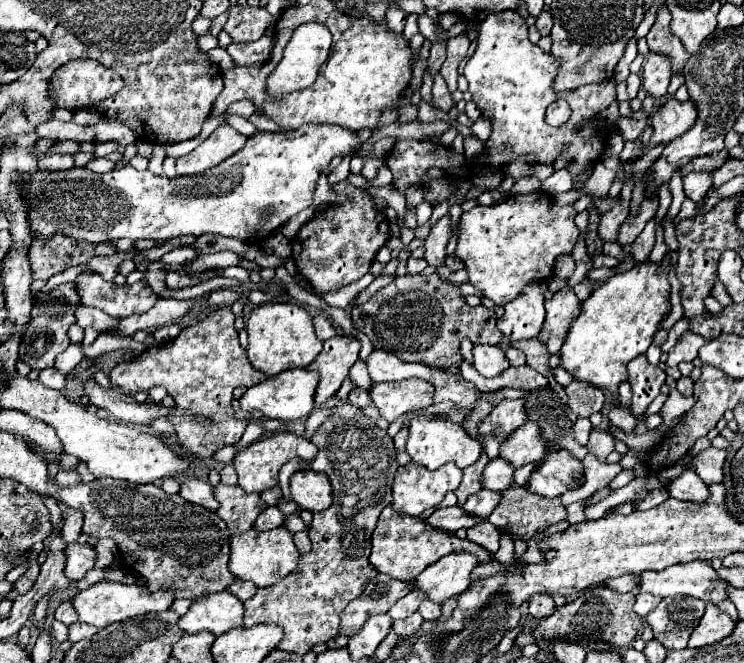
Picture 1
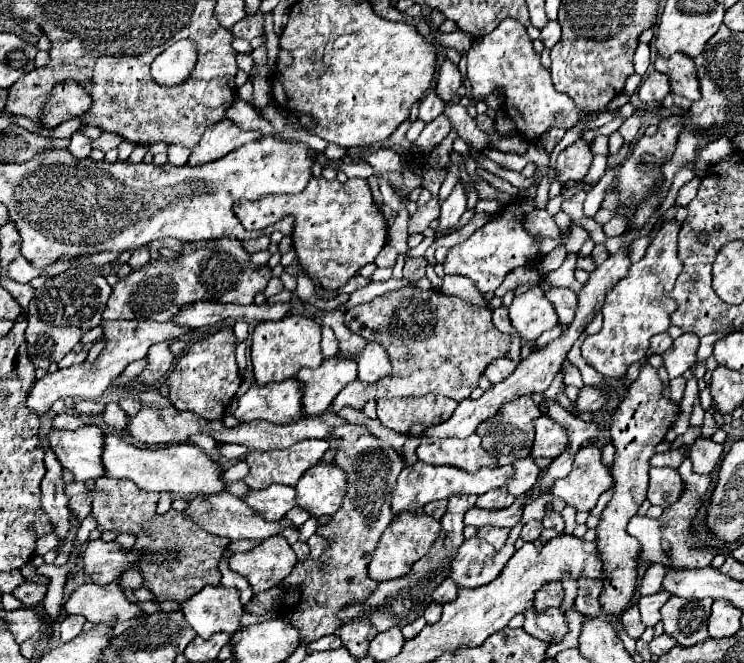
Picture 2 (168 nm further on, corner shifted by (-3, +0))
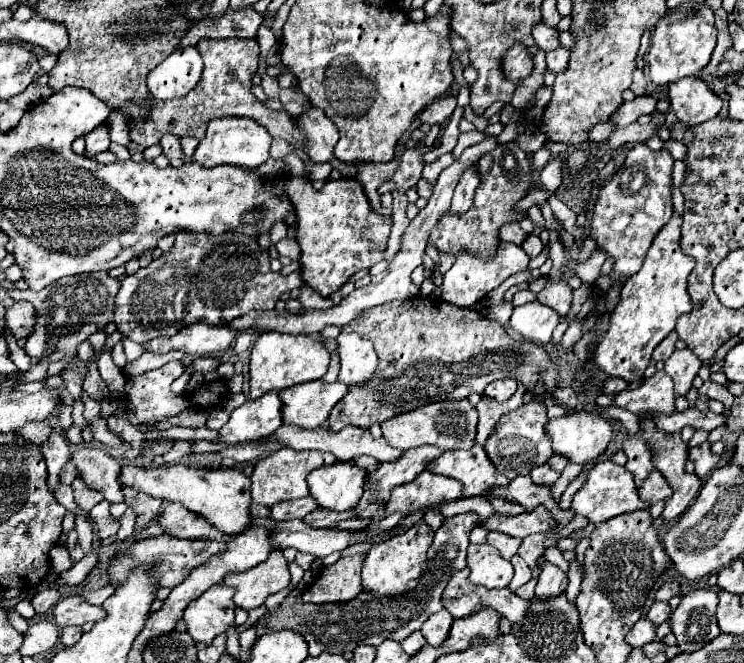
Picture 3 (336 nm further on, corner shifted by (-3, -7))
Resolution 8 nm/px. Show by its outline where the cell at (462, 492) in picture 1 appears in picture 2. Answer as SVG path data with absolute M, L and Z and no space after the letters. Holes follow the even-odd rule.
M455 496L455 498L449 498L449 506L447 506L447 512L445 516L441 518L441 528L443 528L443 536L435 540L435 544L431 546L431 554L425 554L421 560L415 562L415 566L411 568L409 574L401 576L401 578L395 578L395 580L385 580L385 582L379 582L379 586L375 588L375 592L365 598L363 602L349 602L339 614L337 618L341 620L341 626L347 624L347 622L353 622L355 618L367 618L369 616L369 622L377 628L377 632L385 632L389 630L391 626L407 626L409 622L417 620L419 616L423 616L425 608L433 602L431 594L433 590L449 576L451 572L451 560L455 558L459 546L463 544L463 516L469 508L473 508L477 502L477 496Z

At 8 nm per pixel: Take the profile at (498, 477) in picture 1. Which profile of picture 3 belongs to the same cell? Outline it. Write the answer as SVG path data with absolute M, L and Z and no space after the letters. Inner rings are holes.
M541 465L541 467L535 467L529 475L535 481L535 485L545 485L547 487L547 485L553 485L559 479L561 473L553 471L549 465Z

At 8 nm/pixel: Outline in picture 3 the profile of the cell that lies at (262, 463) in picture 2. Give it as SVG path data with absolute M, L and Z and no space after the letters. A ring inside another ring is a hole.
M287 447L277 449L255 465L255 471L251 475L251 499L261 505L273 505L273 503L287 501L287 499L307 497L309 495L307 481L305 481L307 475L313 469L317 469L321 465L333 465L335 461L337 461L337 457L333 453L325 453L325 451L293 451Z

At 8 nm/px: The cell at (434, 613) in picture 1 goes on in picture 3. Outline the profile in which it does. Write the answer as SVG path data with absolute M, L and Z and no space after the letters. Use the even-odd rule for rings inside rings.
M441 609L439 613L431 615L431 617L423 623L421 633L423 633L423 637L427 639L429 645L435 645L435 647L437 647L437 645L441 645L441 643L445 641L447 633L449 633L449 629L451 629L451 623L453 623L453 617L451 617L445 609Z

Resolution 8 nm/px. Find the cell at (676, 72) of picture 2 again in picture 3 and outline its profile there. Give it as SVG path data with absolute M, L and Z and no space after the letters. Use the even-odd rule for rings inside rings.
M683 77L683 81L667 85L667 93L677 119L685 121L687 125L709 121L721 109L721 99L703 81L699 81L699 77Z

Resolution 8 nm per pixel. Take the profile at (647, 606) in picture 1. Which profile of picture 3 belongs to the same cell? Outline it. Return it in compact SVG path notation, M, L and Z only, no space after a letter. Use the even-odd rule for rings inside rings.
M655 601L655 603L649 607L645 619L649 619L653 625L661 625L663 621L667 621L669 613L671 613L671 607L669 607L667 601Z

